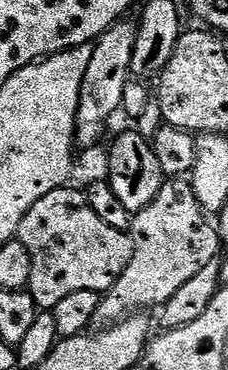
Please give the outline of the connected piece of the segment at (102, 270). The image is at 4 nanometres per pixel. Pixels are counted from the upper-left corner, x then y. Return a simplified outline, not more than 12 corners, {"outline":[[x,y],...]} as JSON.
{"outline":[[81,190],[40,197],[19,225],[34,304],[105,291],[130,260]]}

